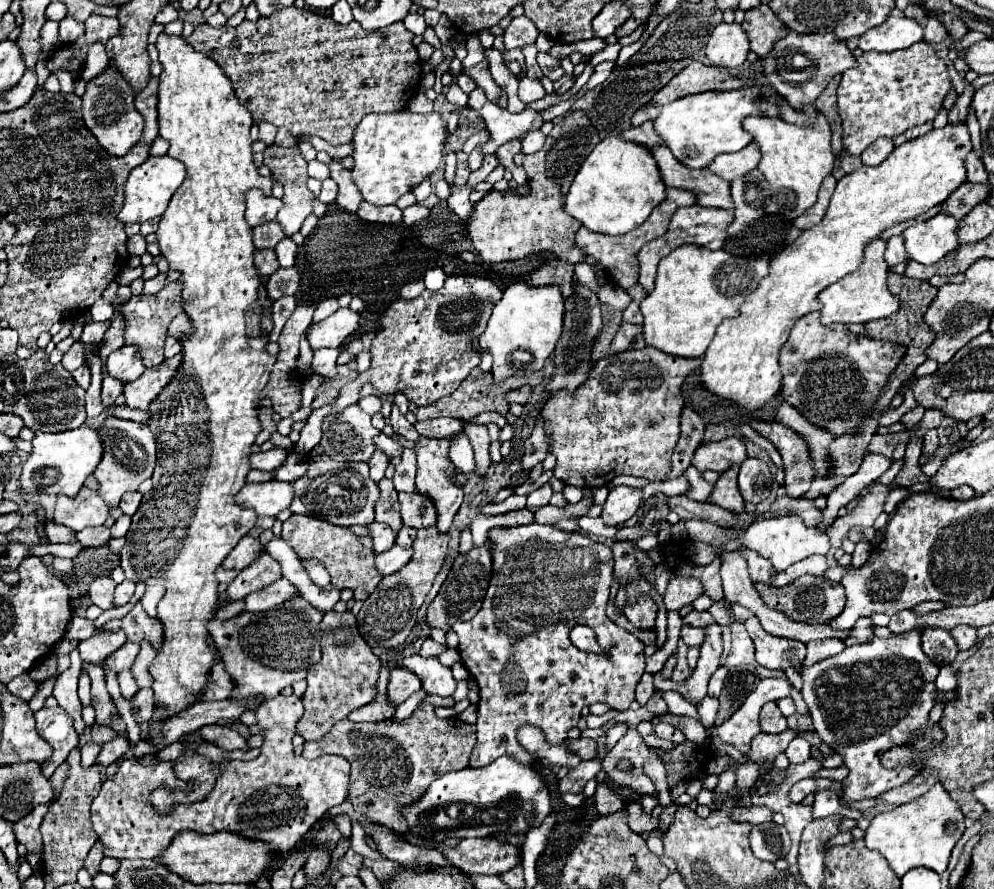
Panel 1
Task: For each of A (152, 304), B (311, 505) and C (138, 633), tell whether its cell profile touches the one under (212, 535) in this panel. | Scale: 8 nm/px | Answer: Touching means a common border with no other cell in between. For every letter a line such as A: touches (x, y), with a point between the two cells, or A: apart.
A: touches (181, 294)
B: apart
C: touches (163, 633)

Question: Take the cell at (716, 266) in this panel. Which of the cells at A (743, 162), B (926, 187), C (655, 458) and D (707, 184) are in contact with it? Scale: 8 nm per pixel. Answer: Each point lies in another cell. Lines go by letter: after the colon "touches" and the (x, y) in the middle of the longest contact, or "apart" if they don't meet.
A: apart
B: touches (739, 308)
C: touches (671, 354)
D: apart

